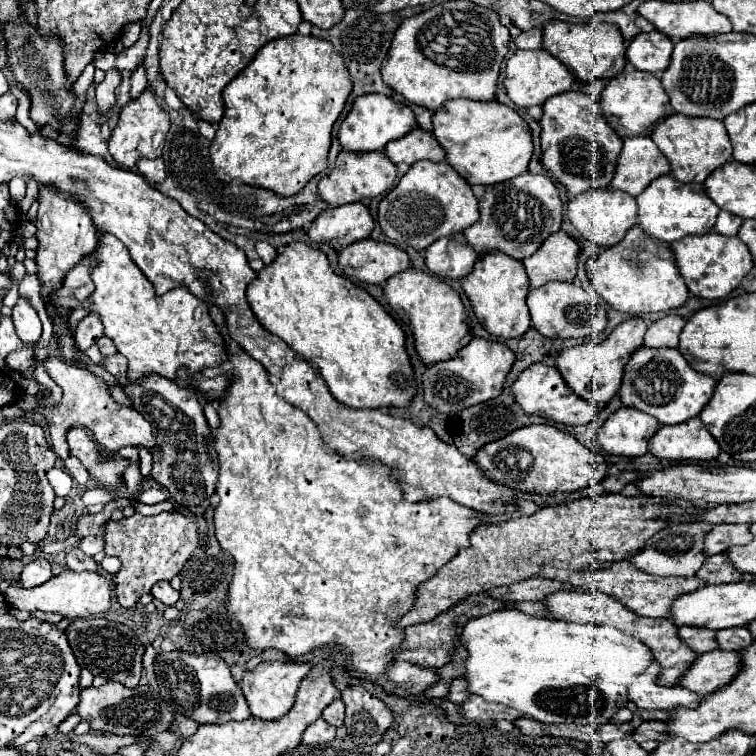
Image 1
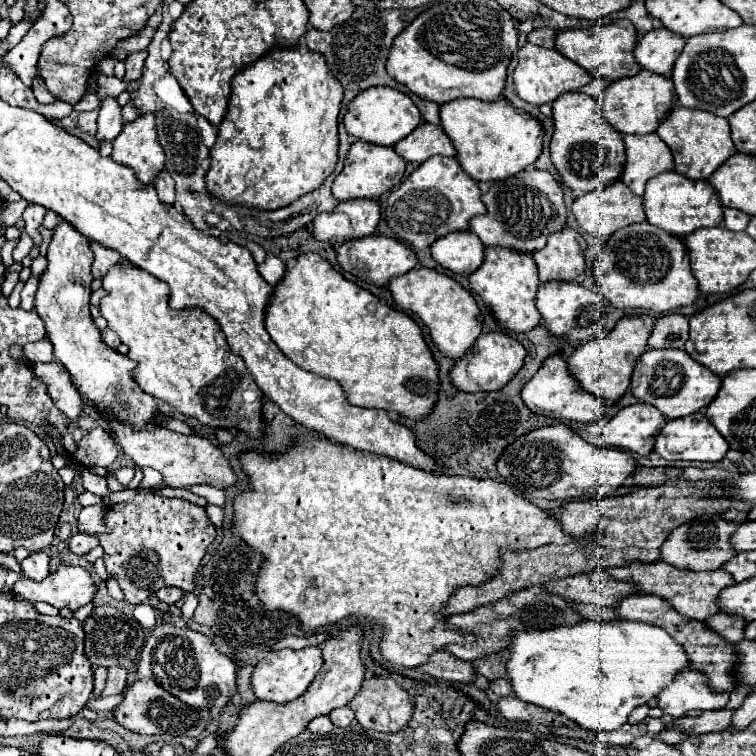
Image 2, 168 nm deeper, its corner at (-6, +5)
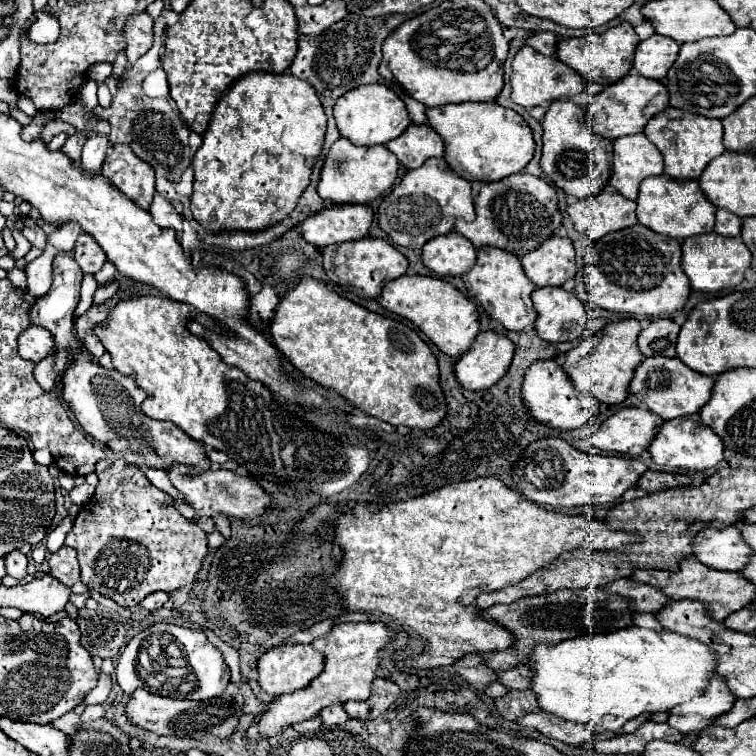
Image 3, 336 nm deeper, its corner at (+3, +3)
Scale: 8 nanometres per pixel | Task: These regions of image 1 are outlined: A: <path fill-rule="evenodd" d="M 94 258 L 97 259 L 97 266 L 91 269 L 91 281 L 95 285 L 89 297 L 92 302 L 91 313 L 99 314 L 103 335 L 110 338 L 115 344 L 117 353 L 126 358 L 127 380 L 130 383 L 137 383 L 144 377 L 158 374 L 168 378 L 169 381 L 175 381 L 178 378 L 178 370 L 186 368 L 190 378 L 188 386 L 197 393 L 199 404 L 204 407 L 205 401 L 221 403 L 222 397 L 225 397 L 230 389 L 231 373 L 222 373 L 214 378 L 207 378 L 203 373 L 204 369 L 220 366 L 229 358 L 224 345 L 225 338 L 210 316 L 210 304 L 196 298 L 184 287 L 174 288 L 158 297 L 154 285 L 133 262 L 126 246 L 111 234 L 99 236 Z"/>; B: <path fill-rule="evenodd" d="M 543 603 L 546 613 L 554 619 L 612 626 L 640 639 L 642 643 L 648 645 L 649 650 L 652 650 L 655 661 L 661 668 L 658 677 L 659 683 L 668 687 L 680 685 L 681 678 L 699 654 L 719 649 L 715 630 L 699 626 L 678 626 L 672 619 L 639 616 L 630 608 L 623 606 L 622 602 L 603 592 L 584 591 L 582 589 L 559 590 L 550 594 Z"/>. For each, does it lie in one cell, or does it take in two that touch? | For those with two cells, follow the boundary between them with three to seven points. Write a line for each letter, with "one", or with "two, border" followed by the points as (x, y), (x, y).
A: one
B: two, border (679, 626), (679, 637), (698, 654)

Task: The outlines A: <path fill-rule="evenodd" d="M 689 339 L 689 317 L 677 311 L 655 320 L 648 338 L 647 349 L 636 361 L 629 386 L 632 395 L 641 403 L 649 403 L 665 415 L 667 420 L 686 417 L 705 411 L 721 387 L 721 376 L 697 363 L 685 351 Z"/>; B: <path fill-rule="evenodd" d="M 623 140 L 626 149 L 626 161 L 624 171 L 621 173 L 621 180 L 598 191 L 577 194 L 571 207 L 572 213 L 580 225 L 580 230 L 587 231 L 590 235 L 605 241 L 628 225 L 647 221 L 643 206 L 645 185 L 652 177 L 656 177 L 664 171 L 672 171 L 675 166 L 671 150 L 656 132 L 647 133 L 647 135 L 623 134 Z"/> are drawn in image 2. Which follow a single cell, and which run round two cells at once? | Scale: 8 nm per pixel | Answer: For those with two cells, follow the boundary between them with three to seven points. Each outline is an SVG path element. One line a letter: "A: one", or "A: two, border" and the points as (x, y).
A: two, border (647, 348), (666, 348), (684, 348)
B: two, border (620, 182), (623, 182), (637, 195), (642, 196)

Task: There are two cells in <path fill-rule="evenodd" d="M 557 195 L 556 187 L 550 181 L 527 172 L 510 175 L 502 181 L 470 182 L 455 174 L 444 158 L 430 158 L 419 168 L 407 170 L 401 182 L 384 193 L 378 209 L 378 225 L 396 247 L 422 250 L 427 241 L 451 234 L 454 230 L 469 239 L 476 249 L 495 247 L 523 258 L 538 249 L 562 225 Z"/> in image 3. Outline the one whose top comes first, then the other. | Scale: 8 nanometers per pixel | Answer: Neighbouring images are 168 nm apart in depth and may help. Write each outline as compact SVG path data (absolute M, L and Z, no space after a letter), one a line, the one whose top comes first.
M430 158L417 169L407 170L401 182L392 186L379 204L378 225L394 246L422 250L435 237L451 234L457 218L476 219L472 182L455 174L444 158Z
M527 172L516 173L496 182L472 182L476 219L472 222L457 218L454 231L473 243L476 249L495 247L523 258L538 249L553 231L562 225L556 187L550 181Z

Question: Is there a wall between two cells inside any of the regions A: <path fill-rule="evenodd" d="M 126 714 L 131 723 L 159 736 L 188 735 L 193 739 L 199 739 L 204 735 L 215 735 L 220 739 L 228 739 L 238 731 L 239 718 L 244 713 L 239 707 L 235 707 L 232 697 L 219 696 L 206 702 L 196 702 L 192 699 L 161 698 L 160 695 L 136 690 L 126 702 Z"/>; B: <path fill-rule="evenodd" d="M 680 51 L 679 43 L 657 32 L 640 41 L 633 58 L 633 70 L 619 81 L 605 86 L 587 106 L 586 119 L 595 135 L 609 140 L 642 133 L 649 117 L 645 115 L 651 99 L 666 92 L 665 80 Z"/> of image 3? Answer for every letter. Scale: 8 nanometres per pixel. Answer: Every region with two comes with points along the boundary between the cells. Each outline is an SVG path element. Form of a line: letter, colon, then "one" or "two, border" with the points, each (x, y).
A: one
B: two, border (633, 69), (649, 78), (664, 81)

